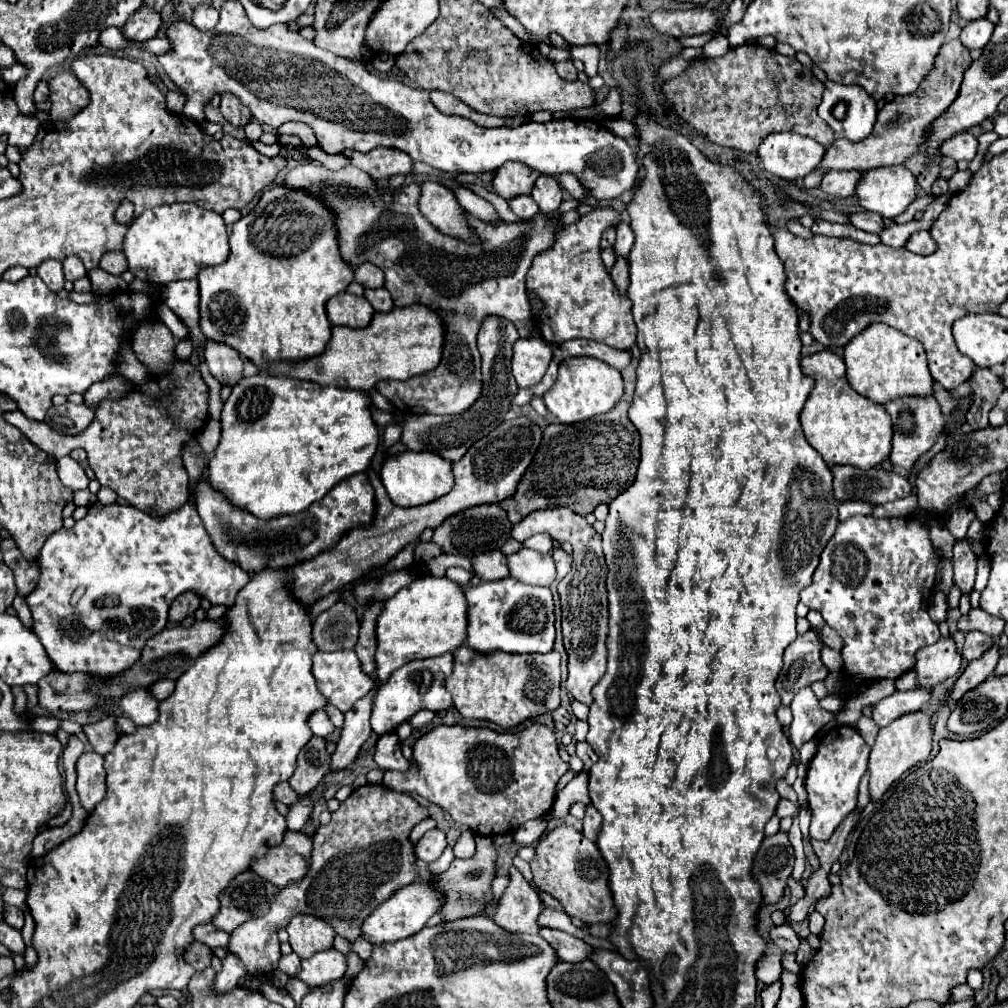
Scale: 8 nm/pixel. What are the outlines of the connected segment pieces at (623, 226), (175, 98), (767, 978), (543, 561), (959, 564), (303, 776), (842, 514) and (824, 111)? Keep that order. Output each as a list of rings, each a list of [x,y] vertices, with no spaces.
[[[621,220],[619,226],[617,226],[617,240],[615,240],[615,246],[613,246],[617,256],[627,256],[631,252],[633,240],[635,240],[635,234],[631,230],[631,224],[627,220]]]
[[[179,90],[167,92],[167,110],[171,114],[179,114],[183,110],[183,104],[185,104],[185,96]]]
[[[765,954],[763,962],[757,966],[757,978],[769,986],[779,980],[781,974],[781,956],[779,954]]]
[[[529,548],[507,556],[507,568],[511,578],[525,584],[549,586],[555,580],[555,562],[551,554],[539,554]]]
[[[959,540],[955,544],[953,568],[955,568],[955,584],[961,588],[961,592],[971,592],[977,572],[977,554],[973,552],[967,540]]]
[[[313,736],[299,752],[297,758],[297,768],[293,776],[289,778],[291,788],[299,794],[305,796],[311,790],[317,788],[317,784],[323,780],[323,776],[329,770],[329,752],[325,748],[327,738]]]
[[[845,502],[845,504],[839,504],[839,522],[849,520],[851,516],[857,516],[857,514],[869,514],[867,508],[869,508],[869,512],[873,510],[873,506],[867,504],[867,502]]]
[[[827,80],[823,102],[819,104],[817,112],[837,138],[859,142],[873,130],[877,104],[859,86],[847,88]]]

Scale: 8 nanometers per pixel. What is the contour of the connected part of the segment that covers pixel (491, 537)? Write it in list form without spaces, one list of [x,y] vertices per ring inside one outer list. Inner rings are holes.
[[[479,504],[471,506],[455,516],[449,516],[433,534],[433,542],[443,548],[447,554],[457,554],[465,558],[473,558],[475,554],[501,548],[503,542],[511,536],[511,522],[505,510],[499,504]]]

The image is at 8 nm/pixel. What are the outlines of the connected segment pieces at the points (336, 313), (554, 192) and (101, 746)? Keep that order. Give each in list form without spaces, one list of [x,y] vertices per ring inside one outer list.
[[[341,292],[327,302],[327,316],[333,326],[351,326],[351,328],[365,328],[369,326],[375,310],[367,304],[367,298],[353,296],[349,292]]]
[[[539,176],[533,192],[531,192],[533,200],[539,204],[541,212],[555,212],[559,210],[561,204],[561,186],[553,176]]]
[[[103,718],[101,722],[89,724],[83,730],[85,730],[85,736],[91,742],[93,750],[97,754],[101,754],[101,756],[107,756],[115,748],[115,744],[119,740],[119,732],[115,728],[115,720],[113,718]]]

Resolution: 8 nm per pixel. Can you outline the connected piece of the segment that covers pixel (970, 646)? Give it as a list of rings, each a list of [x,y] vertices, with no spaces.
[[[969,632],[969,634],[965,636],[965,646],[963,646],[961,654],[963,654],[965,660],[977,660],[977,658],[983,656],[983,652],[985,652],[989,646],[993,646],[993,642],[995,642],[995,640],[993,640],[991,636],[985,636],[985,634],[981,634],[981,632]]]

